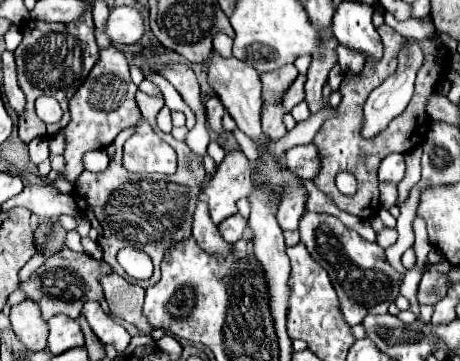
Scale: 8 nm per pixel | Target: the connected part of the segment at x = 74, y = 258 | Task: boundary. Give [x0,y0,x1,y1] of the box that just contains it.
[18,247,106,319]

